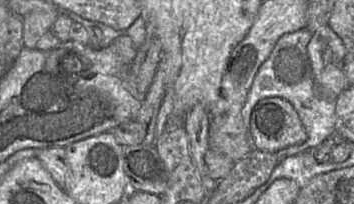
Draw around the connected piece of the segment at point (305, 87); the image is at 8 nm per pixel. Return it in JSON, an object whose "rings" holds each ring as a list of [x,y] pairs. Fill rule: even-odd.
{"rings":[[[301,29],[285,34],[277,41],[269,57],[261,65],[242,108],[248,135],[252,112],[260,100],[268,97],[281,97],[289,101],[296,109],[306,128],[308,138],[302,144],[293,145],[277,152],[280,160],[286,159],[284,156],[301,154],[311,147],[320,146],[336,132],[336,100],[322,95],[313,76],[308,53],[308,45],[313,34],[310,30]]]}

